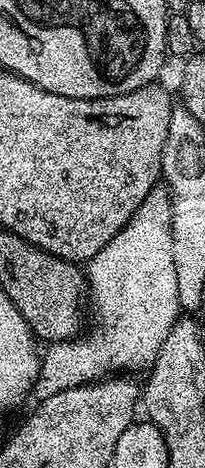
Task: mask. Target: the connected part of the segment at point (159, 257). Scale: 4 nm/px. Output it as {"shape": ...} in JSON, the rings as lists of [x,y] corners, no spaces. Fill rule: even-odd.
{"shape":[[[157,186],[150,190],[150,194],[146,194],[146,202],[142,202],[142,206],[138,206],[138,210],[134,214],[134,218],[130,218],[130,222],[126,226],[122,226],[122,230],[118,230],[118,234],[114,234],[114,238],[110,238],[110,242],[106,242],[106,246],[102,246],[102,250],[98,250],[98,254],[94,254],[92,260],[87,261],[86,264],[86,284],[90,289],[90,316],[96,319],[96,325],[93,326],[90,332],[85,331],[83,335],[79,338],[73,338],[71,340],[62,340],[56,343],[53,343],[51,346],[52,349],[44,356],[44,368],[48,371],[48,388],[54,392],[61,392],[67,388],[74,388],[76,386],[82,386],[83,384],[91,384],[93,380],[102,380],[105,379],[109,374],[120,374],[125,370],[132,370],[128,368],[144,368],[144,370],[151,369],[152,364],[156,361],[158,356],[158,350],[162,350],[162,342],[166,342],[166,334],[170,334],[170,330],[176,325],[177,320],[181,319],[182,309],[180,303],[178,302],[178,281],[174,275],[174,230],[172,229],[172,219],[174,218],[174,210],[172,209],[172,196],[168,193],[167,187]]]}

